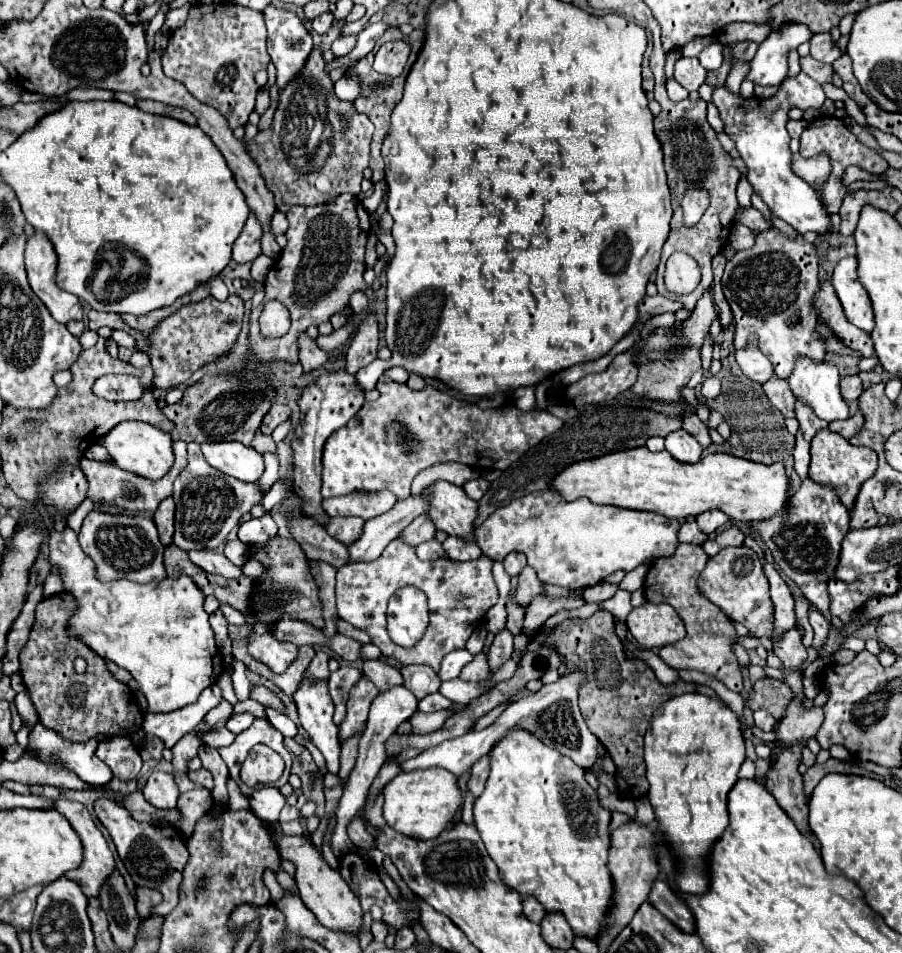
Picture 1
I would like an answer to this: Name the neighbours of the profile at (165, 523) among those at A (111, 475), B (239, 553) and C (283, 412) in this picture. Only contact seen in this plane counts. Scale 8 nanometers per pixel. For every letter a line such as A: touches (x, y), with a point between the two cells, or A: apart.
A: touches (160, 502)
B: apart
C: apart

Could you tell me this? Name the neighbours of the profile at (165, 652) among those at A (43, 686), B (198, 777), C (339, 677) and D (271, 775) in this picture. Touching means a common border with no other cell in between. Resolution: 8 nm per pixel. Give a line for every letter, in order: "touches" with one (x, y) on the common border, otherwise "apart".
A: touches (77, 637)
B: apart
C: apart
D: apart

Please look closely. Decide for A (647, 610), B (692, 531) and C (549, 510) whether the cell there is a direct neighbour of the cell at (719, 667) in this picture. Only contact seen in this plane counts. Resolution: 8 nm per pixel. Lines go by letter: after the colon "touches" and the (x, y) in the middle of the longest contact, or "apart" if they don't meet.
A: touches (678, 617)
B: touches (691, 543)
C: touches (667, 557)

